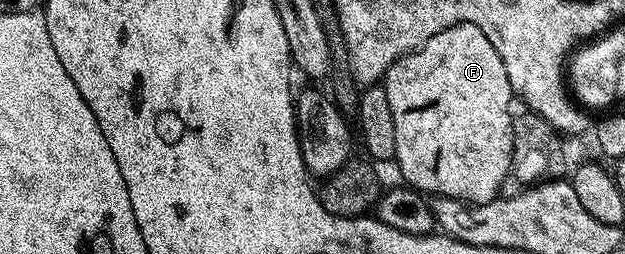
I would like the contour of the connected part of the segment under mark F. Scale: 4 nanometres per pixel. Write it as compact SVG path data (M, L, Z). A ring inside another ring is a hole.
M459 23L438 32L419 49L397 59L387 70L385 85L397 132L394 161L399 162L402 181L408 187L427 196L455 198L477 206L500 197L513 156L513 93L501 56L480 28Z

